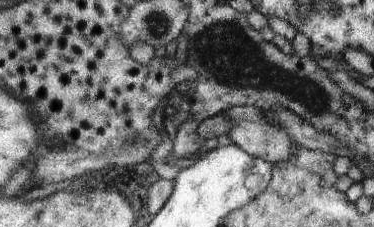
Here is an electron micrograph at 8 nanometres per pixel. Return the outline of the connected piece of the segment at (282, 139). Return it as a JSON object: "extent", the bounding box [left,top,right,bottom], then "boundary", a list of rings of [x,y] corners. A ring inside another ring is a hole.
{"extent":[222,106,293,164],"boundary":[[[236,106],[222,114],[231,121],[227,136],[242,151],[271,164],[290,159],[293,141],[282,128],[269,122],[262,110]]]}

